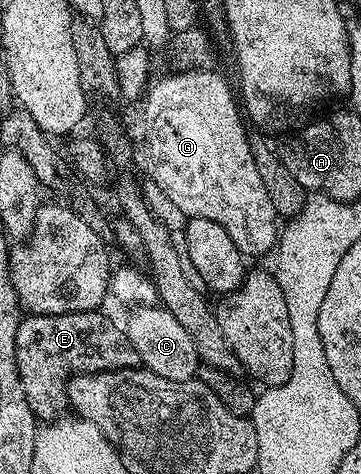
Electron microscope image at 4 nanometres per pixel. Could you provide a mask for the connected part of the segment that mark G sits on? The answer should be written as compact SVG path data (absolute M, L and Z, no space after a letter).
M181 69L173 73L157 82L155 79L148 88L146 101L143 103L144 146L148 149L150 178L178 204L188 218L205 218L214 220L214 224L222 224L222 228L230 232L230 240L238 244L241 254L264 254L268 249L269 253L278 242L278 215L274 200L270 200L266 192L266 184L262 184L258 164L252 155L250 134L249 131L244 131L245 119L242 117L233 83L231 86L222 75L216 74L215 69Z

